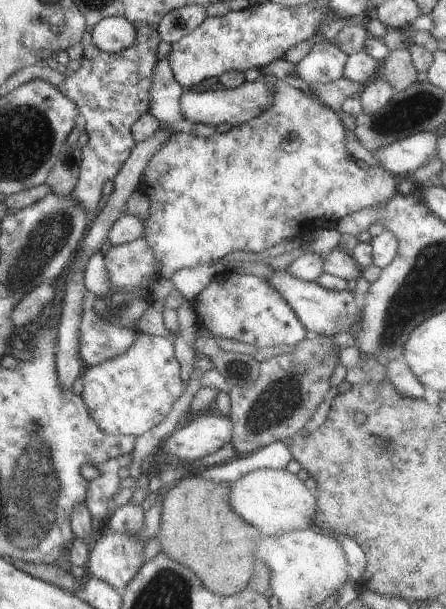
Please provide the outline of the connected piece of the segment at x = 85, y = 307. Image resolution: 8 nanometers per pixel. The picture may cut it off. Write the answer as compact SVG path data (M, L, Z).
M85 291L82 298L82 319L78 328L78 353L84 366L93 366L126 351L135 342L138 332L99 318L92 308L95 297Z

